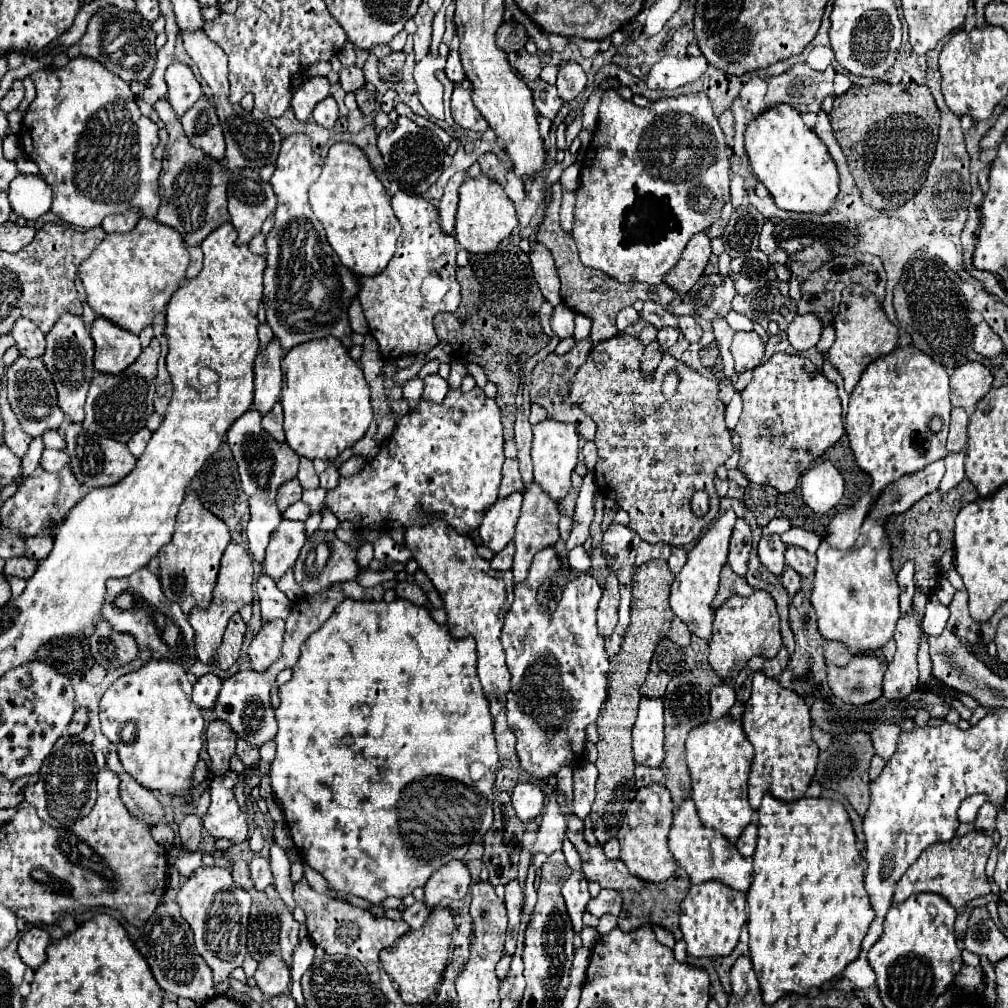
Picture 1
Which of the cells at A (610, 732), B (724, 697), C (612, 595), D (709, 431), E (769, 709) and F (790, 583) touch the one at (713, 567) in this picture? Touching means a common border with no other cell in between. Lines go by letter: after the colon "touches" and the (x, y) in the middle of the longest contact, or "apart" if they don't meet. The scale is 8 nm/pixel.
A: touches (668, 597)
B: apart
C: apart
D: touches (712, 521)
E: apart
F: apart

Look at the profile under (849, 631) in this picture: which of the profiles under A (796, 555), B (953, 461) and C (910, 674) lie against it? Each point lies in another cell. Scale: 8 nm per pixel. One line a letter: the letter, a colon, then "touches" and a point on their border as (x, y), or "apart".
A: touches (816, 564)
B: touches (943, 474)
C: touches (895, 626)

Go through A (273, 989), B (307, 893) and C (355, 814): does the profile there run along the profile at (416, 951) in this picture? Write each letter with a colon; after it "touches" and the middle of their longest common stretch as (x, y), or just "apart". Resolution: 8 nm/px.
A: apart
B: touches (390, 946)
C: apart

